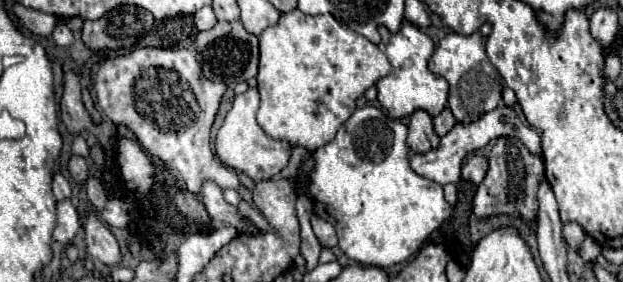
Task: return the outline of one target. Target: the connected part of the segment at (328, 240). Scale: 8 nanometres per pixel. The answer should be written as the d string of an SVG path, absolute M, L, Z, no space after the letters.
M311 216L311 226L313 226L313 232L315 232L315 236L319 238L319 242L321 242L321 246L325 246L325 248L333 248L333 246L337 246L337 234L335 234L335 228L329 224L329 222L325 222L325 220L321 220L319 216Z

